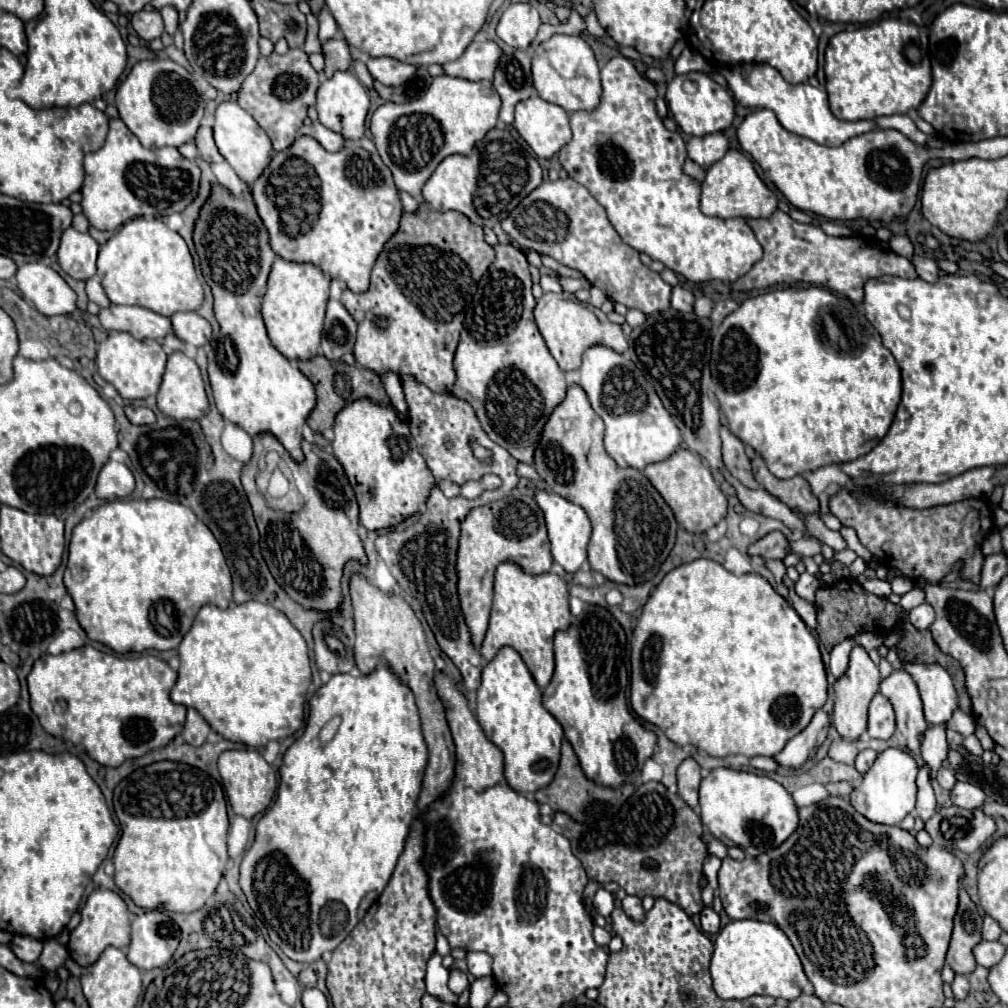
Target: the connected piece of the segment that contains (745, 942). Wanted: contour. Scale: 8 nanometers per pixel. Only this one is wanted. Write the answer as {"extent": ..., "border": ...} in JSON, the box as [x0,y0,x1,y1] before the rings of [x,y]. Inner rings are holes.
{"extent":[711,919,807,1001],"border":[[[757,919],[731,921],[719,931],[711,957],[711,979],[713,989],[721,999],[769,995],[775,999],[793,1001],[807,985],[807,975],[787,935],[777,925]]]}

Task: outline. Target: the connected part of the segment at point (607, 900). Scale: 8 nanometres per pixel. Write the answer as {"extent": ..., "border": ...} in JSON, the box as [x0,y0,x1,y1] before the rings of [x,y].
{"extent":[593,887,615,917],"border":[[[599,887],[599,891],[595,893],[595,899],[593,899],[593,907],[595,907],[595,911],[597,911],[599,915],[609,917],[609,915],[611,915],[611,911],[613,911],[613,907],[615,907],[613,895],[611,895],[607,889]]]}

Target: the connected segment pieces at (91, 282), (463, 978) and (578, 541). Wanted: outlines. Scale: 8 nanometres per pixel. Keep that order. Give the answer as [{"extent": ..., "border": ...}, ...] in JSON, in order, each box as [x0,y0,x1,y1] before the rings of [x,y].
[{"extent":[85,275,111,307],"border":[[[97,275],[85,281],[85,291],[87,291],[89,301],[95,301],[99,307],[109,307],[111,305],[109,299],[107,299],[107,295],[105,295],[105,291],[103,291],[103,287],[101,287],[101,281],[99,281]]]},{"extent":[449,969,469,995],"border":[[[449,969],[449,989],[457,995],[461,995],[465,989],[469,987],[469,977],[467,973],[459,971],[459,969]]]},{"extent":[537,491,591,573],"border":[[[537,491],[537,505],[541,507],[541,511],[545,513],[545,523],[547,523],[547,531],[549,531],[549,541],[551,541],[551,553],[553,559],[567,571],[567,573],[575,573],[585,561],[587,561],[587,543],[591,537],[591,523],[587,513],[583,511],[583,507],[563,499],[557,493],[551,491]]]}]

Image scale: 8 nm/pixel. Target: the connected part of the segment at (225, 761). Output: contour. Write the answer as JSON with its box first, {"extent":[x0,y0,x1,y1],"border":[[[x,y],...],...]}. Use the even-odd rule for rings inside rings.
{"extent":[219,749,277,819],"border":[[[235,749],[221,753],[219,773],[235,815],[241,815],[245,819],[253,819],[257,813],[263,813],[277,791],[277,771],[263,759],[259,751],[253,749]]]}

